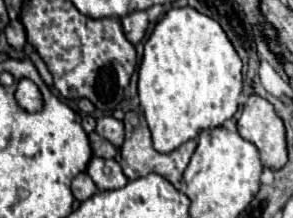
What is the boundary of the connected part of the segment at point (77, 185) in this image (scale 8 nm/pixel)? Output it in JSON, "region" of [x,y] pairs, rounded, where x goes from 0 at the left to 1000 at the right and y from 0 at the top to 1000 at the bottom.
{"region":[[[276,789],[276,798],[263,798],[263,807],[249,817],[242,872],[249,872],[249,899],[256,899],[270,927],[283,927],[283,917],[297,917],[304,899],[317,899],[317,890],[331,881],[331,853],[324,853],[324,835],[304,817],[297,789]]]}

